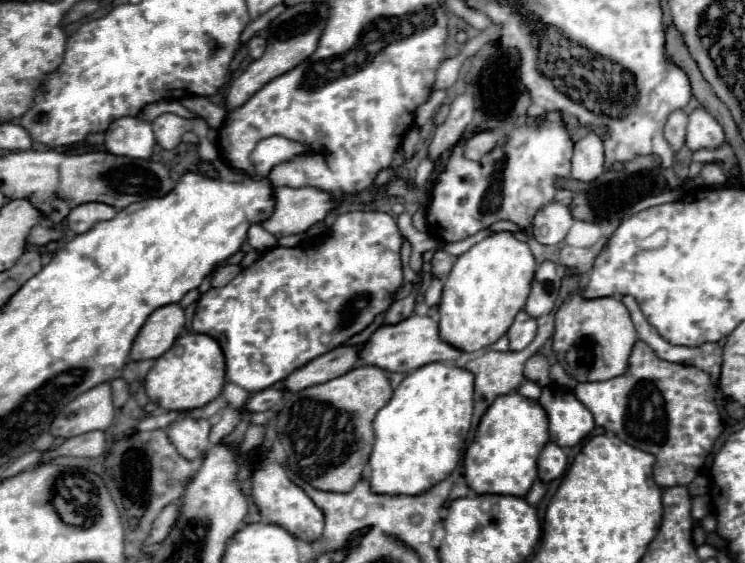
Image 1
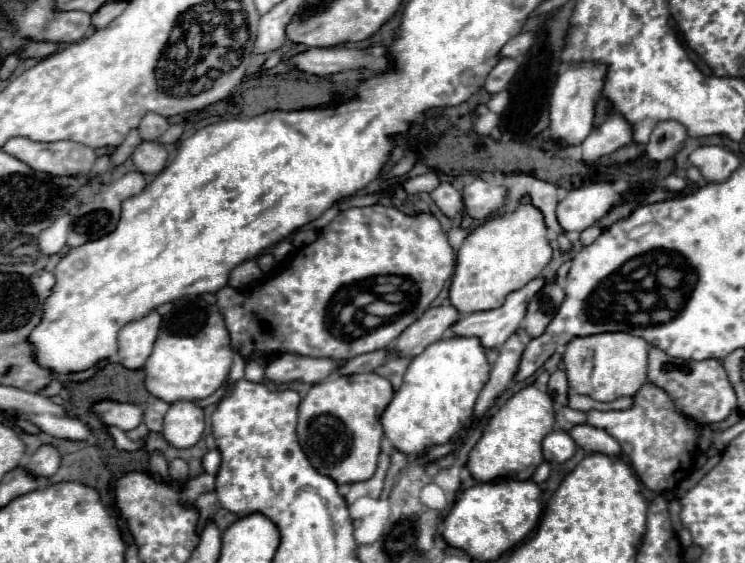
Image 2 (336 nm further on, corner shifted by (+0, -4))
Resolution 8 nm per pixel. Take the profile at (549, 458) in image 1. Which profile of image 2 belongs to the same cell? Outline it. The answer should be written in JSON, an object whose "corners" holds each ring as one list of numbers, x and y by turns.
{"corners":[[554,430,544,438,544,460,548,462,566,462,574,456,576,452,576,442,572,440,572,436,564,430]]}

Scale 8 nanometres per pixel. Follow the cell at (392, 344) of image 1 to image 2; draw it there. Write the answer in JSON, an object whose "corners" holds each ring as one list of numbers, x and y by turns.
{"corners":[[534,278,524,288,510,292,500,308,462,316,450,330,458,336,478,336,484,348,498,348,520,328,530,298,534,298,544,284,544,278]]}

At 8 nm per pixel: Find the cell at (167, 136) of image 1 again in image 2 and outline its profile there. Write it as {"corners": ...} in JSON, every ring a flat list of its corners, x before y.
{"corners":[[146,114,138,126,142,140,158,140,168,130,168,120,160,114]]}

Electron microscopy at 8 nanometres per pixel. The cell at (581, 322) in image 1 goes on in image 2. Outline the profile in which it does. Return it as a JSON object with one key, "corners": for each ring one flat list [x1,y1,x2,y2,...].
{"corners":[[606,332,586,338,574,338,564,348,564,364,568,384,576,394,586,394,600,402,612,402,622,396,634,396,642,384,646,384,650,344,638,336,626,332]]}

